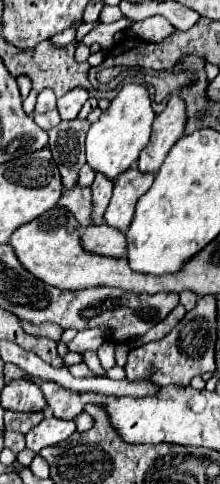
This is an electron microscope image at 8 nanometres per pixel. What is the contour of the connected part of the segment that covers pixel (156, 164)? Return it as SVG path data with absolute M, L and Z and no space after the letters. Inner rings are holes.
M170 96L164 112L154 118L152 138L148 146L142 150L136 168L140 172L156 174L170 148L184 136L184 126L186 126L186 104L180 96Z

